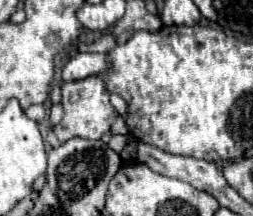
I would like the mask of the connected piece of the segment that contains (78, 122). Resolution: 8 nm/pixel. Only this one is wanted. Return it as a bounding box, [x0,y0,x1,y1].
[52,79,116,143]

